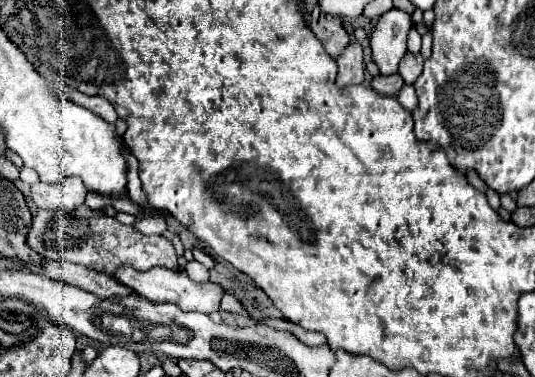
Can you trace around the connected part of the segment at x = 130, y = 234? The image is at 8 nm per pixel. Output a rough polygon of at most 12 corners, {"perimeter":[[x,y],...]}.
{"perimeter":[[89,207],[41,209],[27,245],[115,275],[179,271],[165,237]]}

